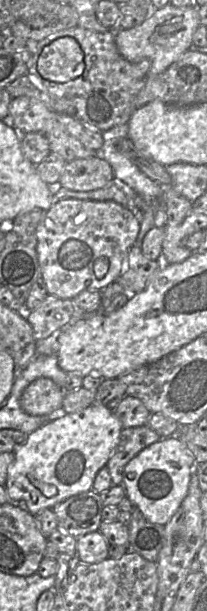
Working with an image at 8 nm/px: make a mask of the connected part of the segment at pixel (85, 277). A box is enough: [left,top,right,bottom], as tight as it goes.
[36,199,140,300]

